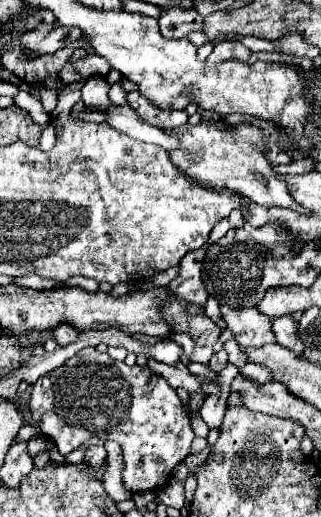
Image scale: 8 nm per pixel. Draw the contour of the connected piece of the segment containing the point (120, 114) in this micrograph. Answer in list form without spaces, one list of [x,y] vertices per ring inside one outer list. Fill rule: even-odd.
[[[127,104],[125,106],[109,106],[107,108],[107,118],[105,118],[107,124],[111,124],[111,128],[135,138],[135,140],[141,140],[141,142],[155,142],[159,146],[163,146],[165,150],[171,150],[175,148],[179,142],[175,136],[167,136],[161,128],[155,128],[147,122],[143,122],[137,112],[133,108],[129,108]]]

